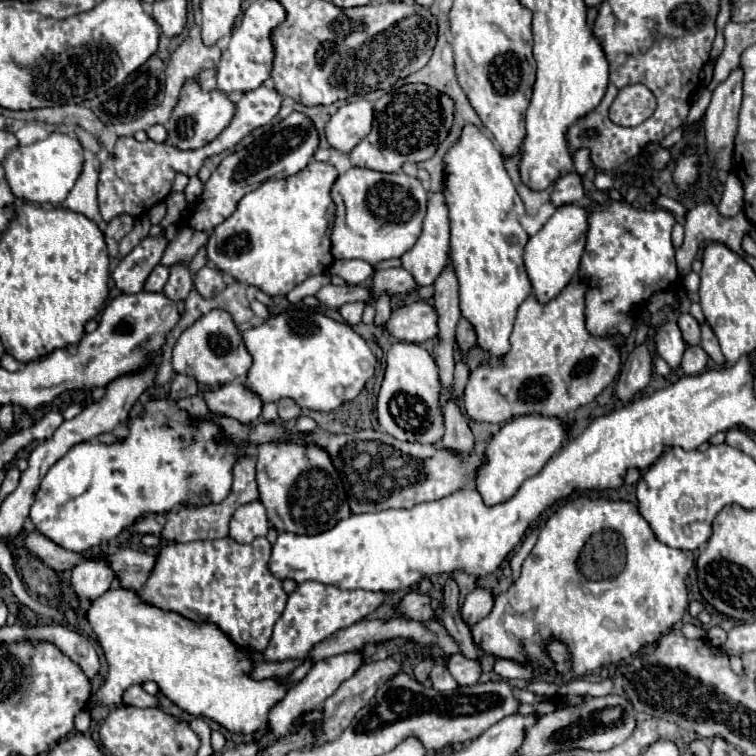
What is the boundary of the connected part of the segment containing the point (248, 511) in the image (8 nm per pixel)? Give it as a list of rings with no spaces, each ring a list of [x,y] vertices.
[[[260,500],[240,506],[234,512],[232,520],[230,520],[230,536],[236,542],[242,542],[242,544],[250,544],[254,538],[266,536],[269,528],[270,524],[268,518],[266,518],[266,508],[262,506]]]

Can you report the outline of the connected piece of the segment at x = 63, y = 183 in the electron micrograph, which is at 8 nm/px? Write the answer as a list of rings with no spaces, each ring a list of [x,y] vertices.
[[[52,132],[48,138],[38,140],[30,146],[16,146],[2,162],[12,194],[32,204],[62,204],[76,184],[82,172],[82,164],[84,154],[80,142],[60,132]]]

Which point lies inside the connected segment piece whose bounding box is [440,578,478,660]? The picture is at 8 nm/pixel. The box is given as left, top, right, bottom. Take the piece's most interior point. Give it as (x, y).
(452, 621)

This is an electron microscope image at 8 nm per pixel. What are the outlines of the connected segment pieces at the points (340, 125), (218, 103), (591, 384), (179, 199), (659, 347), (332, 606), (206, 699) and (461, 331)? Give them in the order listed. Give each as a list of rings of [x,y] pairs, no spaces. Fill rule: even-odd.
[[[352,100],[338,108],[338,112],[328,120],[324,134],[330,148],[340,152],[350,152],[372,126],[372,104],[368,100]]]
[[[186,82],[186,86],[182,88],[180,94],[180,102],[176,104],[170,120],[168,120],[168,144],[180,148],[180,150],[196,150],[206,146],[208,142],[212,142],[232,120],[234,116],[234,104],[228,100],[226,94],[222,94],[220,90],[212,90],[212,92],[202,92],[200,86],[194,82]]]
[[[572,280],[546,306],[540,304],[534,296],[528,296],[522,302],[514,322],[514,332],[510,336],[510,346],[512,346],[510,352],[506,352],[500,360],[494,360],[490,364],[480,362],[468,376],[468,382],[464,388],[464,410],[470,420],[500,424],[526,414],[540,414],[548,418],[566,420],[570,412],[592,402],[608,384],[614,382],[620,370],[620,350],[612,346],[616,346],[620,338],[598,338],[586,330],[584,290],[586,290],[584,284],[580,284],[578,280]]]
[[[173,192],[165,200],[167,206],[167,213],[160,225],[163,228],[167,228],[172,224],[179,224],[182,218],[181,212],[187,208],[187,202],[184,193]]]
[[[664,322],[656,326],[654,334],[654,344],[656,344],[656,354],[668,362],[670,368],[678,368],[682,354],[686,350],[686,342],[682,340],[680,328],[676,322]]]
[[[302,582],[296,592],[288,596],[286,610],[274,626],[268,648],[264,650],[266,662],[282,662],[286,658],[304,658],[314,644],[322,642],[330,634],[360,622],[372,614],[386,600],[384,592],[366,592],[366,590],[340,590],[330,584],[320,582]]]
[[[108,590],[102,594],[102,598],[94,600],[92,606],[86,612],[86,618],[90,626],[94,628],[98,642],[104,650],[104,656],[108,660],[108,676],[100,684],[100,688],[94,692],[96,702],[88,704],[88,712],[94,706],[120,706],[122,704],[122,694],[132,686],[132,684],[144,684],[148,680],[154,680],[160,690],[182,710],[194,714],[194,716],[204,716],[210,718],[224,728],[232,732],[242,732],[242,734],[254,734],[266,730],[266,714],[268,710],[280,702],[290,688],[284,680],[278,682],[250,682],[246,678],[246,670],[250,670],[250,654],[234,642],[230,642],[214,624],[194,624],[180,614],[166,614],[164,610],[158,610],[154,606],[146,606],[144,602],[138,602],[138,594],[130,590]]]
[[[462,318],[462,322],[458,322],[458,346],[462,348],[462,352],[470,350],[476,342],[476,332],[474,332],[474,326]]]

